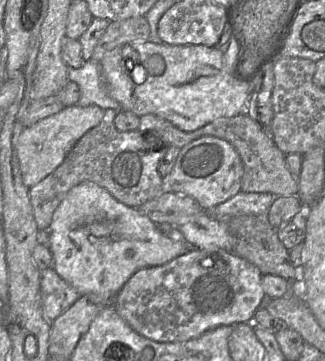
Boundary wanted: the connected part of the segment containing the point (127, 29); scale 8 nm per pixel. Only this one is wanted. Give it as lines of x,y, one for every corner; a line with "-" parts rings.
145,16
110,22
93,51
92,60
100,62
107,52
125,43
146,42
149,35
150,26

